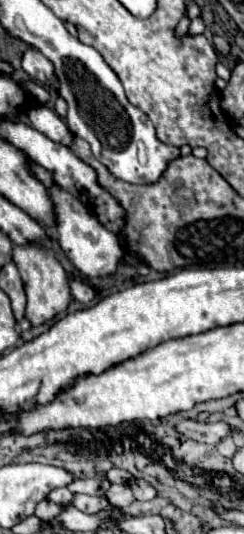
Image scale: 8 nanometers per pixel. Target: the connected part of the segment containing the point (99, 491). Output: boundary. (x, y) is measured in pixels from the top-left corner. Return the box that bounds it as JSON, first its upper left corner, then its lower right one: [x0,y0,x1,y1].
[70,477,110,495]

